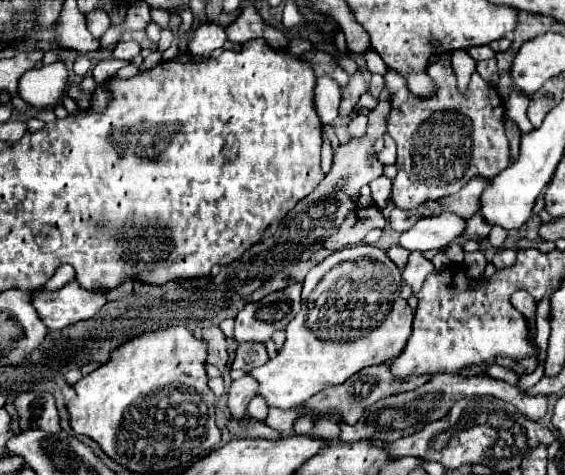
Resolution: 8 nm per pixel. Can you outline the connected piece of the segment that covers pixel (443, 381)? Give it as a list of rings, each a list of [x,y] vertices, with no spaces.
[[[487,363],[481,365],[481,373],[475,375],[475,377],[435,375],[425,385],[421,385],[421,387],[417,387],[413,391],[389,395],[389,397],[373,403],[371,407],[367,407],[363,417],[355,425],[339,421],[339,431],[341,431],[339,439],[345,441],[345,443],[355,443],[355,441],[361,441],[361,439],[373,439],[373,441],[379,439],[383,443],[393,443],[393,441],[397,441],[401,437],[417,433],[417,429],[423,429],[425,425],[433,423],[435,419],[441,419],[453,407],[455,401],[459,401],[463,397],[469,397],[469,395],[493,395],[493,397],[499,397],[499,399],[515,405],[523,415],[527,415],[533,421],[539,421],[545,415],[545,411],[547,411],[547,397],[545,395],[531,397],[527,393],[521,393],[515,387],[511,387],[509,383],[505,383],[501,379],[493,379],[487,373],[487,367],[489,367]]]

